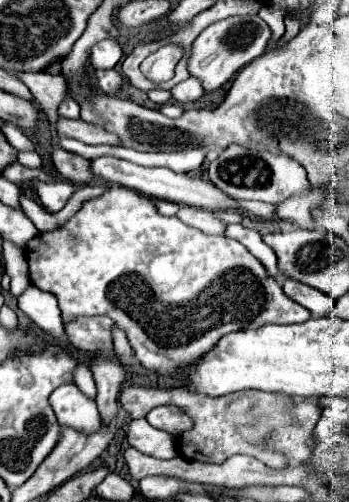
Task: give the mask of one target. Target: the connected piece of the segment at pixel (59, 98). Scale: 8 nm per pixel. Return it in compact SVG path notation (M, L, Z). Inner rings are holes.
M19 73L19 79L27 83L27 87L33 91L35 101L41 105L45 111L47 119L57 119L57 107L65 101L67 97L67 79L51 73Z

